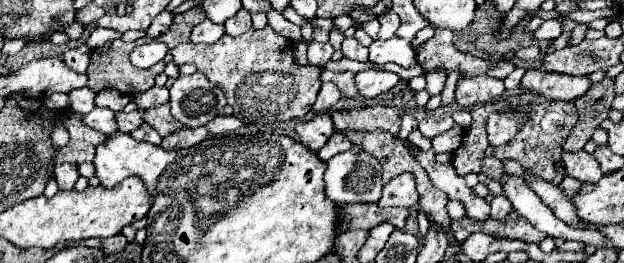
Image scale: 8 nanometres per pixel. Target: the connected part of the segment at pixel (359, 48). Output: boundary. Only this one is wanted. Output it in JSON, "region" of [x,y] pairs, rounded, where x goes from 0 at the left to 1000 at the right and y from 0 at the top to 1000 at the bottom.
{"region":[[[551,144],[548,205],[551,205],[551,221],[574,228],[574,236],[587,236],[590,228],[590,183],[580,175],[571,144]]]}

